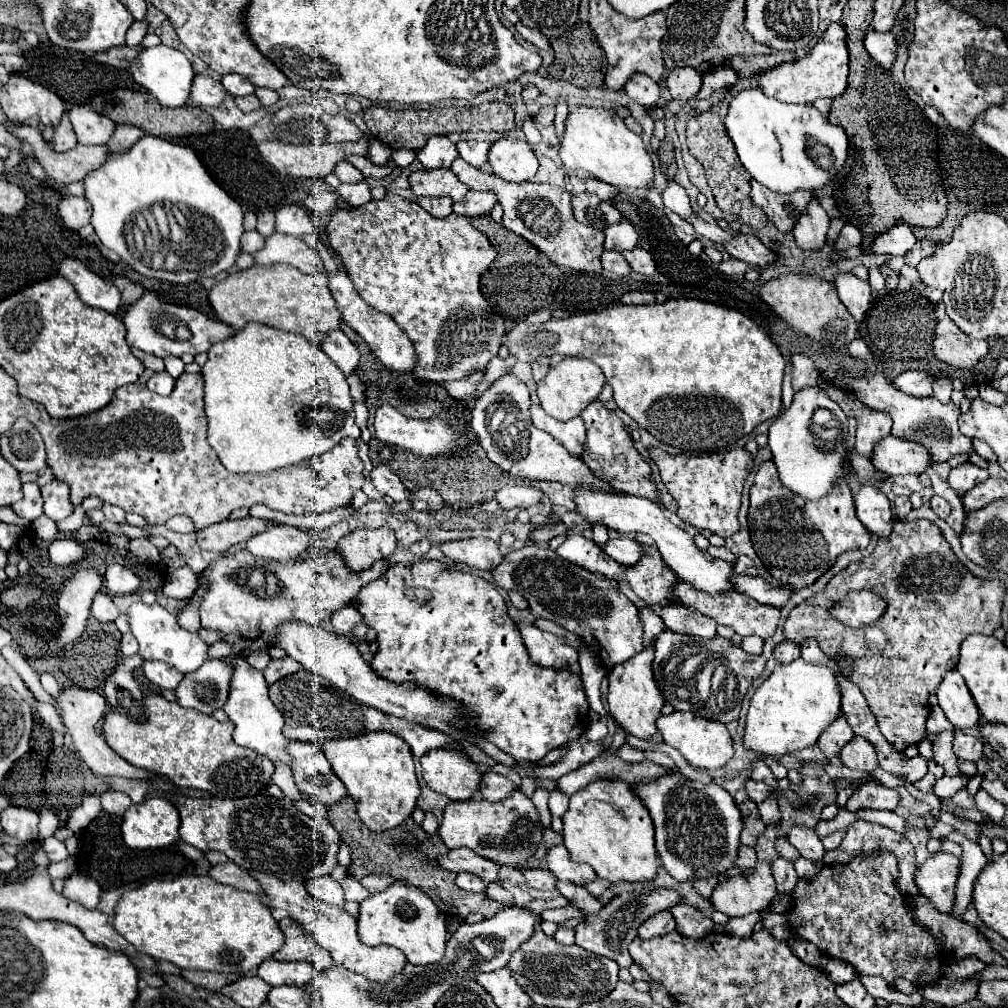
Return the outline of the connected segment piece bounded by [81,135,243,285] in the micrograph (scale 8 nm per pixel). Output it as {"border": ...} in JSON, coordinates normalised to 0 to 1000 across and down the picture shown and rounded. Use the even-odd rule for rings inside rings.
{"border":[[[142,134],[134,144],[130,144],[128,148],[124,148],[124,152],[122,152],[122,150],[118,150],[118,152],[108,152],[108,154],[106,154],[106,160],[104,160],[98,168],[90,170],[80,182],[82,182],[82,186],[84,186],[84,195],[88,197],[88,201],[90,201],[90,205],[92,205],[90,223],[94,225],[96,235],[100,237],[100,241],[102,241],[104,245],[108,245],[110,249],[114,249],[122,259],[126,259],[126,261],[128,261],[130,265],[134,265],[138,271],[144,271],[144,267],[150,267],[150,269],[146,269],[146,275],[154,275],[156,278],[165,279],[173,283],[184,283],[188,281],[188,279],[195,277],[195,275],[211,275],[211,273],[215,273],[217,269],[223,269],[223,267],[227,267],[227,265],[233,263],[233,255],[235,255],[235,251],[237,251],[237,247],[239,247],[239,245],[237,245],[237,237],[239,237],[239,231],[241,231],[241,207],[239,207],[239,203],[237,203],[231,195],[227,195],[225,189],[221,189],[221,188],[211,180],[211,176],[205,172],[205,168],[201,166],[201,162],[197,160],[195,152],[193,152],[189,146],[174,144],[174,142],[168,142],[168,140],[164,140],[164,138],[160,138],[160,136],[154,136],[154,134]],[[158,199],[162,199],[162,201],[166,201],[166,199],[168,199],[168,201],[176,201],[176,203],[182,203],[182,205],[186,205],[186,207],[189,207],[189,209],[195,209],[197,213],[209,215],[209,217],[215,221],[215,225],[217,225],[217,229],[219,229],[219,233],[221,233],[221,255],[219,255],[217,259],[213,259],[211,263],[199,267],[199,269],[191,269],[191,273],[186,273],[186,268],[169,270],[160,267],[153,268],[152,265],[142,263],[140,259],[142,259],[142,251],[144,251],[144,239],[142,239],[142,229],[136,225],[134,215],[136,215],[136,209],[142,209],[144,205],[150,205],[152,201],[158,201]]]}

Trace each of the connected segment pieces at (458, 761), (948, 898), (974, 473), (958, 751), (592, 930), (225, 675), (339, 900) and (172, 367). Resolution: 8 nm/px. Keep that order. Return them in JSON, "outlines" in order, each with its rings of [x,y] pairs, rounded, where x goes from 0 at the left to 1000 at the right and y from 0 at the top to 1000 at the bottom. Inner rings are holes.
{"outlines":[[[[434,743],[434,745],[418,751],[418,759],[420,759],[420,773],[432,787],[438,787],[449,795],[463,795],[471,789],[471,785],[475,785],[479,767],[473,763],[471,757],[465,755],[461,745]]],[[[926,846],[908,868],[908,876],[914,888],[922,890],[926,898],[936,904],[943,906],[947,898],[947,878],[951,870],[953,852],[945,846]]],[[[955,459],[947,465],[943,465],[941,469],[941,481],[949,487],[949,489],[959,489],[961,485],[965,485],[967,481],[971,481],[971,477],[977,477],[981,473],[979,465],[973,465],[965,459]]],[[[949,725],[947,735],[945,735],[945,747],[951,753],[971,755],[971,753],[975,753],[975,735],[965,729],[957,729],[957,727]]],[[[660,880],[648,882],[644,886],[616,886],[616,888],[608,890],[594,906],[582,910],[576,918],[572,918],[570,936],[592,947],[608,951],[614,959],[624,961],[628,951],[622,943],[622,938],[632,930],[632,922],[636,920],[636,916],[640,916],[644,910],[648,910],[656,904],[666,902],[674,894],[676,894],[676,886],[672,886],[670,882],[660,882]]],[[[219,654],[203,656],[203,660],[199,660],[199,664],[186,668],[182,672],[182,676],[174,684],[174,689],[176,689],[176,697],[180,701],[188,701],[188,703],[199,705],[203,709],[209,709],[213,703],[219,703],[225,695],[225,689],[227,689],[227,660],[223,660],[223,656],[219,656]]],[[[326,868],[313,870],[313,872],[305,874],[305,882],[307,882],[314,892],[320,892],[320,894],[324,894],[324,896],[332,896],[332,898],[340,898],[340,896],[342,896],[338,878],[336,878],[332,872],[328,872]]],[[[170,352],[170,354],[164,354],[164,366],[166,366],[174,376],[182,370],[182,364],[184,364],[184,362],[182,362],[182,358],[180,358],[178,354],[172,354],[172,352]]]]}

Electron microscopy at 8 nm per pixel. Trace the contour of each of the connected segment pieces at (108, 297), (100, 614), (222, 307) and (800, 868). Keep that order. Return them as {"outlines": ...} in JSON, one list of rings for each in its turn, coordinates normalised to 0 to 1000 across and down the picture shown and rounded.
{"outlines":[[[[64,259],[64,263],[61,263],[61,273],[64,273],[64,277],[68,277],[74,283],[76,293],[86,303],[108,311],[116,311],[116,307],[120,305],[118,287],[114,283],[104,281],[84,263],[78,263],[78,259]]],[[[98,588],[94,594],[92,594],[92,600],[90,600],[90,610],[100,616],[100,618],[110,618],[118,612],[118,604],[114,602],[112,594],[104,588]]],[[[251,263],[249,267],[229,271],[207,289],[207,301],[217,318],[241,326],[243,320],[255,318],[279,328],[303,332],[311,340],[318,340],[322,330],[336,326],[338,313],[318,271],[301,271],[289,263]]],[[[793,850],[789,852],[789,864],[795,872],[807,872],[807,868],[811,868],[814,864],[814,854],[805,854],[805,852],[799,852],[799,850]]]]}

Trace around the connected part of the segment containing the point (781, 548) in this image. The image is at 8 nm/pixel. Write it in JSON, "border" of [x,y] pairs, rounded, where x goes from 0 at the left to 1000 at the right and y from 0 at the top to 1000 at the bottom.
{"border":[[[767,457],[755,459],[755,463],[751,467],[751,473],[749,473],[749,479],[745,481],[745,501],[743,501],[741,519],[743,519],[743,529],[745,529],[749,549],[753,551],[753,555],[757,557],[761,566],[775,580],[785,582],[785,586],[795,586],[797,582],[805,582],[818,566],[824,564],[824,561],[828,559],[832,549],[846,547],[846,545],[858,545],[862,541],[862,535],[864,535],[862,527],[858,525],[858,521],[848,511],[846,489],[844,489],[838,475],[830,477],[830,481],[826,481],[824,487],[818,493],[814,493],[813,497],[807,499],[807,497],[801,497],[801,495],[793,493],[791,489],[787,491],[773,477],[771,463],[769,463]]]}

